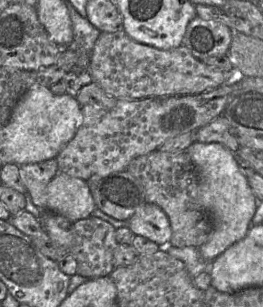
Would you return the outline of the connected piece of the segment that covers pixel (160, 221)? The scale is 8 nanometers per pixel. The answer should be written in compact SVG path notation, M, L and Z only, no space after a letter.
M145 203L128 219L135 235L143 236L164 248L170 245L172 229L167 214L156 204Z

